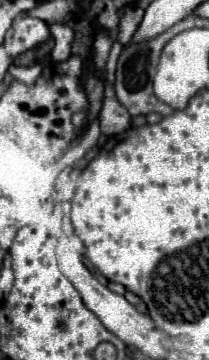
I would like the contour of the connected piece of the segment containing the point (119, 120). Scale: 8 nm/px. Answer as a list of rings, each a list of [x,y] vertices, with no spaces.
[[[106,84],[104,104],[102,104],[102,110],[100,110],[100,130],[102,130],[102,134],[114,136],[114,134],[120,134],[128,128],[130,128],[130,114],[116,100],[114,88]]]

